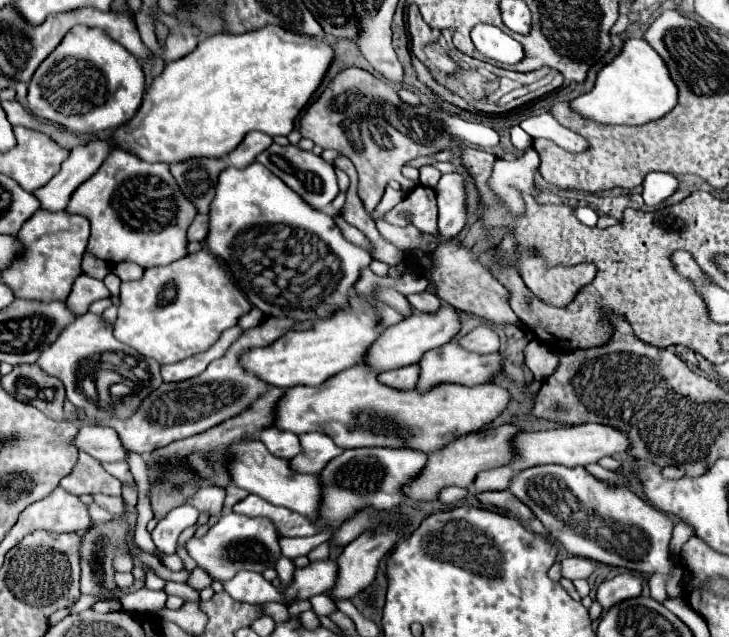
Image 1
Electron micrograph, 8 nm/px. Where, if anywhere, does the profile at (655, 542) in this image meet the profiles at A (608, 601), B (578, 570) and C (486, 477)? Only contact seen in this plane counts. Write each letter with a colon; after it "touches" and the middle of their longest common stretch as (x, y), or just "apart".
A: touches (636, 571)
B: touches (585, 558)
C: touches (510, 481)

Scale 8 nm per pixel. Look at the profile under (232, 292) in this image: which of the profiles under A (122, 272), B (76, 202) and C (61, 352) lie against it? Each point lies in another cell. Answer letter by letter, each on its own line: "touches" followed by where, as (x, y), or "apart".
A: touches (136, 279)
B: touches (165, 264)
C: touches (123, 342)

